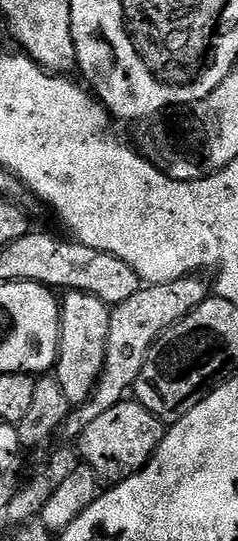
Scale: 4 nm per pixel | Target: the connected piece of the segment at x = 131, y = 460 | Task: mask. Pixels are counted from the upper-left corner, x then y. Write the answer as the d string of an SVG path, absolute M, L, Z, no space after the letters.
M127 398L112 406L112 410L100 414L100 418L94 419L85 428L84 434L77 438L76 451L85 467L91 468L99 481L113 486L142 471L167 431L167 425L156 414L152 414L152 410L139 404L137 399Z

